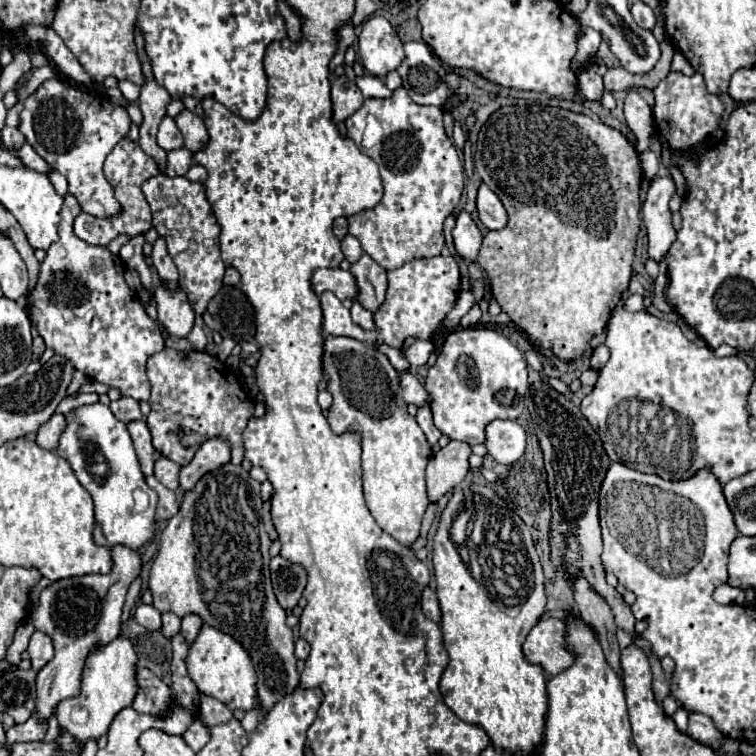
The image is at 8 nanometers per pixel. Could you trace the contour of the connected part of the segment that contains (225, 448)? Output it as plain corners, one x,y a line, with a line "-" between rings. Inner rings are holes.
213,437
199,447
199,451
195,453
195,457
189,465
181,467
179,483
185,491
191,491
205,473
209,473
229,461
231,461
231,447
221,437

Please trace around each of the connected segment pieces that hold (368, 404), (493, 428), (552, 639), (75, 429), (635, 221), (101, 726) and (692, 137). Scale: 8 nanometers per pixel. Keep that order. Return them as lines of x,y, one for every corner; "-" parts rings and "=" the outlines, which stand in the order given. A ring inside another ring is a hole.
325,337
323,379
333,395
327,421
335,435
361,433
363,443
363,487
371,515
383,531
403,545
413,545
419,537
423,513
429,505
425,491
425,465
429,445
417,421
407,413
401,393
401,375
377,347
351,337
=
491,421
487,425
485,447
489,455
501,465
513,465
523,457
527,445
527,433
517,421
=
541,619
523,643
523,653
529,663
539,663
549,675
559,675
569,669
579,653
567,645
567,627
563,619
=
93,403
85,405
71,415
67,415
69,425
65,433
61,435
59,447
55,453
63,457
71,469
75,471
79,483
89,491
93,497
95,505
95,531
93,531
93,541
101,547
115,547
115,545
127,545
129,549
141,549
147,541
153,539
155,531
155,505
157,505
157,495
153,489
147,487
145,477
139,469
139,461
127,431
127,425
117,421
107,405
-
91,453
101,453
107,461
107,473
105,475
95,475
91,473
91,463
89,455
-
143,489
149,495
149,507
143,513
133,513
133,491
=
513,105
513,107
501,107
497,109
479,129
479,139
475,147
475,169
483,183
497,193
501,203
505,205
509,213
509,223
501,231
489,231
483,239
483,245
479,249
477,263
487,273
487,279
491,283
491,293
495,301
501,305
501,309
511,317
511,321
525,331
525,335
531,339
531,343
551,349
561,361
571,363
581,359
587,349
589,341
595,335
601,335
605,331
605,325
611,317
611,311
621,301
623,291
629,287
631,281
631,265
633,265
633,253
635,253
635,241
639,233
639,185
641,185
641,169
639,169
639,155
635,147
613,127
607,127
601,121
593,121
587,115
577,115
559,107
547,107
547,105
=
117,637
105,647
99,647
93,655
89,655
83,681
81,681
81,695
73,699
65,699
57,707
57,721
59,721
59,735
69,733
75,737
79,749
85,747
87,741
99,741
107,735
107,729
111,727
111,721
115,715
129,707
137,693
137,681
135,681
135,667
137,667
137,655
133,651
133,645
129,639
=
671,71
655,89
655,123
659,133
669,141
671,149
685,151
689,147
699,145
707,135
711,135
721,121
723,115
723,103
717,95
707,93
703,75
695,73
693,77
687,77
683,73

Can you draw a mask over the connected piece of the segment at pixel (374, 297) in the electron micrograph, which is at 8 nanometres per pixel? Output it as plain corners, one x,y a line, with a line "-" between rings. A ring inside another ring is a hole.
363,253
361,259
351,265
351,273
357,281
359,303
365,309
375,311
385,301
387,271
383,267
379,267
367,253

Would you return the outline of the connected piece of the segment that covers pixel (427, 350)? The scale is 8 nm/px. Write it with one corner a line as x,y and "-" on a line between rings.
415,341
409,351
405,353
405,359
413,365
413,367
421,367
427,363
429,355
433,353
433,343
429,341

